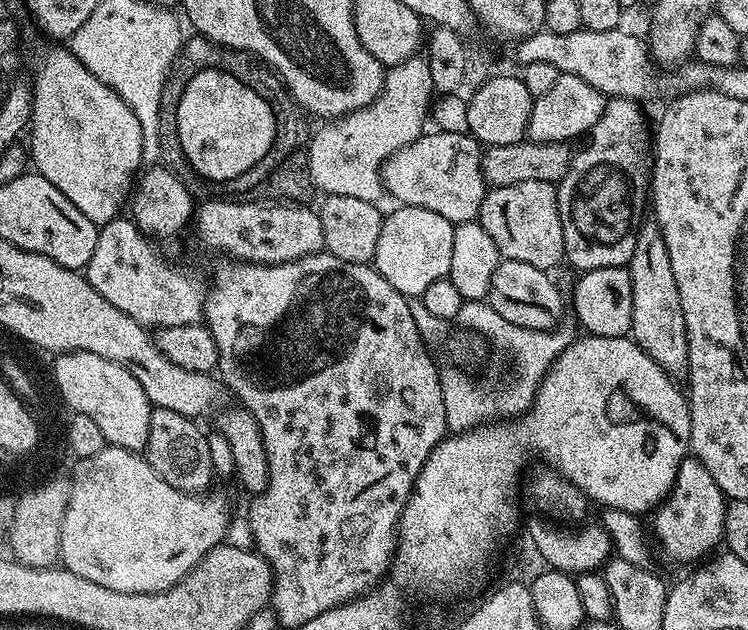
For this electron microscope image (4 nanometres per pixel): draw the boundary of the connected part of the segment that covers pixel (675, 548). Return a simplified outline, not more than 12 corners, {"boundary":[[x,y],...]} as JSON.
{"boundary":[[685,458],[650,516],[661,554],[692,566],[724,538],[724,491]]}

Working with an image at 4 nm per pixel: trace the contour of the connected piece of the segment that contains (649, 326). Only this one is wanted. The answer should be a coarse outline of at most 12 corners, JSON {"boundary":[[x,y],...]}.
{"boundary":[[655,222],[626,267],[631,340],[669,376],[687,373],[686,318]]}

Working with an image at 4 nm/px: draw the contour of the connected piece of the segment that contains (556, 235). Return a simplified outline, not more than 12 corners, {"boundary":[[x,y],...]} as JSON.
{"boundary":[[556,185],[485,191],[478,223],[505,260],[565,259]]}

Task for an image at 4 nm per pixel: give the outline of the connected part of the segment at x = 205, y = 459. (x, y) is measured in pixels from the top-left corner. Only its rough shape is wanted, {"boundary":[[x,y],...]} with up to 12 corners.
{"boundary":[[153,408],[146,459],[174,490],[204,494],[214,473],[205,429]]}

